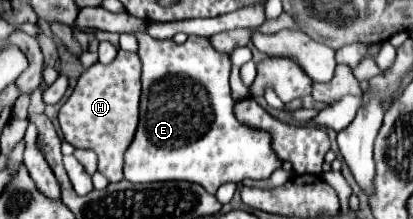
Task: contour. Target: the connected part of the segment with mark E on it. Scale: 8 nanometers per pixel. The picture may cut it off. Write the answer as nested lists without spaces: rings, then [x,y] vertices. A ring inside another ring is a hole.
[[[135,33],[139,44],[138,56],[143,65],[143,73],[141,73],[141,83],[143,83],[143,93],[141,93],[141,105],[139,105],[139,127],[135,131],[135,141],[131,141],[127,153],[125,153],[125,167],[123,167],[123,175],[127,181],[133,183],[151,183],[151,181],[191,181],[191,183],[199,183],[203,185],[203,189],[211,195],[215,195],[215,191],[219,189],[219,185],[223,183],[241,183],[243,179],[267,179],[275,169],[281,167],[279,157],[273,153],[271,149],[271,135],[265,131],[257,131],[257,129],[249,129],[245,125],[241,125],[233,113],[233,99],[231,99],[231,89],[229,89],[229,73],[231,73],[231,59],[229,53],[221,53],[217,49],[213,49],[209,37],[195,37],[189,35],[189,39],[183,45],[177,45],[171,39],[159,41],[149,37],[147,33]]]

